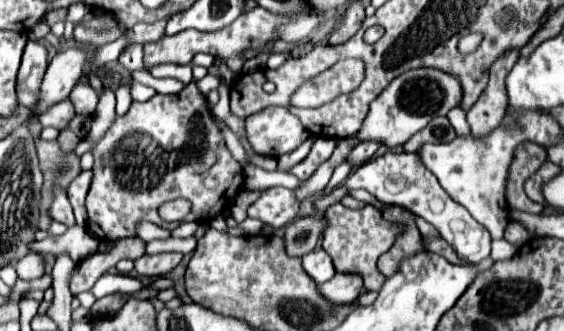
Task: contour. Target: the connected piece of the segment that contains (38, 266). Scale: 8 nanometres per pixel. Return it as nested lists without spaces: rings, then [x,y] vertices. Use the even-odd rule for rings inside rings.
[[[32,252],[16,264],[16,270],[18,270],[20,278],[40,278],[46,270],[46,256]]]

